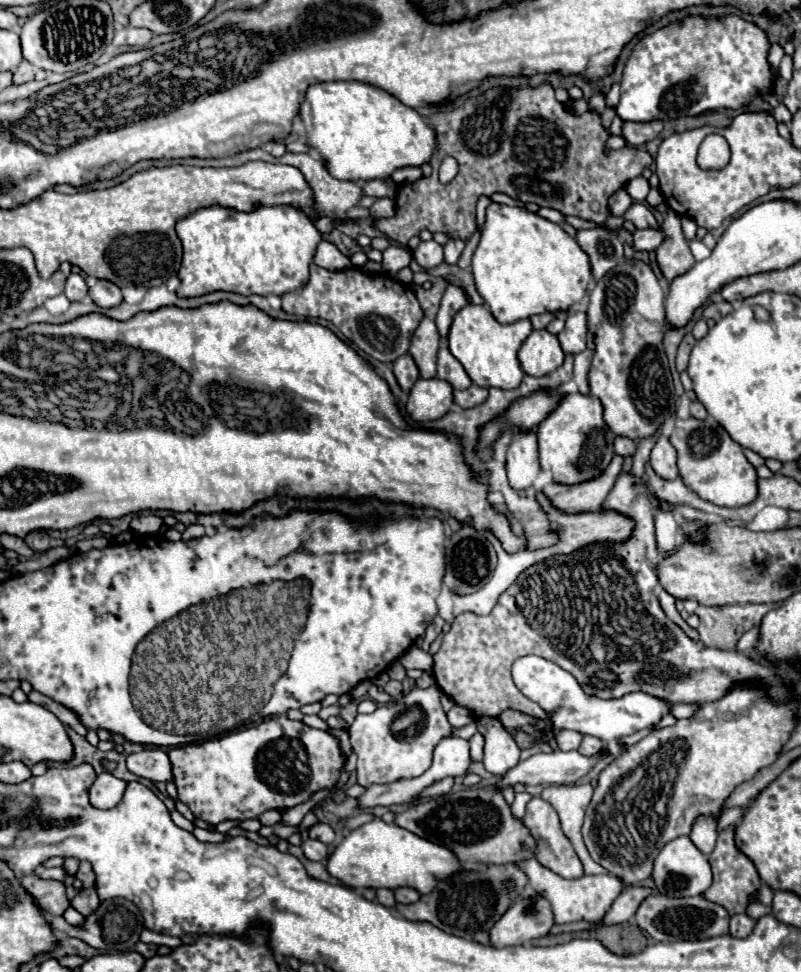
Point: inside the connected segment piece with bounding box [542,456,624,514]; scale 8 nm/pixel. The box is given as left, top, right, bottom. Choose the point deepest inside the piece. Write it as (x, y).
(587, 497)

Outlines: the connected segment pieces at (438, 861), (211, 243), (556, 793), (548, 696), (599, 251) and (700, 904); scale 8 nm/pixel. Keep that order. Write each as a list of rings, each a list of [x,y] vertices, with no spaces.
[[[380,818],[348,832],[340,844],[336,844],[328,856],[326,870],[350,888],[400,888],[410,886],[420,894],[432,892],[438,880],[452,876],[460,870],[460,862],[448,848],[440,848],[396,824],[386,824]]]
[[[258,204],[258,208],[254,208],[252,212],[240,212],[236,208],[224,208],[224,206],[208,206],[182,218],[176,224],[176,232],[184,246],[182,268],[178,270],[178,276],[182,280],[178,296],[182,298],[202,296],[216,290],[236,292],[242,296],[252,296],[252,294],[266,296],[272,292],[282,296],[286,292],[298,290],[308,282],[308,266],[314,258],[318,242],[322,240],[322,234],[318,232],[310,216],[290,204],[278,204],[278,206]]]
[[[582,784],[582,786],[550,786],[542,791],[541,797],[554,806],[554,810],[558,812],[560,824],[564,834],[568,836],[568,840],[572,842],[576,854],[580,856],[582,864],[584,864],[584,872],[586,874],[608,874],[606,868],[600,868],[600,864],[596,864],[582,840],[582,824],[584,824],[584,812],[592,800],[592,792],[594,788],[590,784]]]
[[[540,656],[518,658],[512,666],[512,676],[514,683],[526,697],[538,703],[544,710],[548,710],[554,734],[566,728],[566,730],[576,730],[580,734],[596,736],[604,742],[616,742],[628,734],[658,724],[670,712],[670,704],[666,700],[648,696],[644,692],[632,692],[628,696],[614,700],[586,696],[570,672],[562,670],[554,662],[544,660]]]
[[[578,230],[576,242],[590,258],[594,280],[600,280],[608,270],[612,270],[620,260],[624,260],[622,242],[616,234],[608,230]]]
[[[650,894],[642,900],[634,920],[636,920],[636,924],[640,926],[642,932],[652,936],[652,940],[672,942],[672,940],[704,940],[704,938],[728,934],[730,914],[722,906],[708,902],[704,896],[668,898],[668,896],[662,896],[662,894],[660,896]]]

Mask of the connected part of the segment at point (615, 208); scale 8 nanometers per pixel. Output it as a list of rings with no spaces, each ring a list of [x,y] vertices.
[[[622,188],[620,192],[614,192],[608,200],[608,210],[612,212],[612,216],[624,216],[624,212],[628,210],[628,206],[632,204],[632,198],[628,196],[628,192]]]

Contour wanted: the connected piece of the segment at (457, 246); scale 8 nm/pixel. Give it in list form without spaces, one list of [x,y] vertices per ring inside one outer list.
[[[448,240],[448,244],[444,244],[444,262],[456,264],[460,254],[462,254],[462,250],[464,250],[462,240]]]

